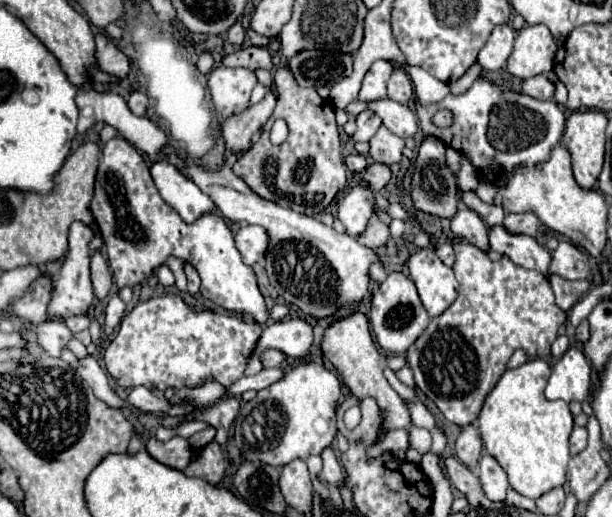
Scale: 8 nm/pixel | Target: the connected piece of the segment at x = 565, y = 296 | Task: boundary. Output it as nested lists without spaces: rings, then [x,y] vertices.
[[[560,275],[550,277],[552,291],[556,295],[556,305],[562,311],[570,311],[572,305],[590,289],[590,281],[564,281]]]

